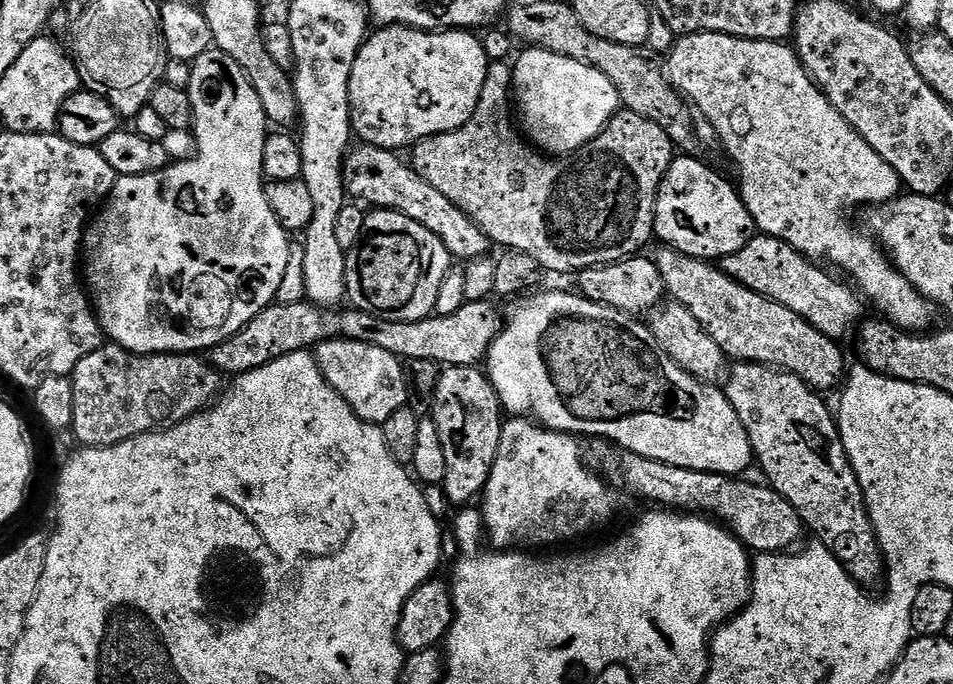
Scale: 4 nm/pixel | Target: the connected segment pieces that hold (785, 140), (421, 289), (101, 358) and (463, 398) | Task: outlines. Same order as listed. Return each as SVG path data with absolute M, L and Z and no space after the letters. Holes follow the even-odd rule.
M713 32L682 36L675 43L676 45L673 46L672 53L668 56L668 64L666 60L668 78L671 80L672 85L675 86L676 91L684 97L689 105L695 106L697 104L700 107L701 114L708 119L709 126L716 131L716 136L720 139L721 146L728 151L728 156L732 159L733 166L736 167L737 177L735 176L735 179L738 181L738 191L742 199L744 199L746 210L750 210L757 229L765 236L773 236L790 246L794 246L794 250L798 250L813 262L819 262L824 266L831 266L833 269L841 268L841 270L836 270L843 273L859 289L863 299L871 307L873 304L880 311L877 313L887 320L889 324L895 324L897 328L903 328L904 331L913 334L927 333L931 329L928 327L932 324L934 305L918 289L910 286L908 279L896 269L892 261L889 260L888 253L876 243L871 235L865 234L863 231L861 231L862 233L855 232L848 225L848 216L844 213L847 208L852 208L855 204L875 206L895 200L902 192L902 185L898 174L894 170L894 166L890 166L890 162L886 162L886 158L882 158L882 154L878 154L874 150L874 146L870 146L870 142L866 142L866 138L862 138L862 134L858 134L858 130L854 130L854 126L850 126L850 122L846 122L846 118L842 118L842 114L838 114L838 110L834 110L834 106L830 106L830 98L826 98L826 94L822 94L822 90L816 85L816 81L802 66L802 62L796 56L795 47L775 40L743 40L737 36L714 34Z
M372 214L367 217L364 229L362 230L362 238L353 246L351 253L345 255L346 262L346 278L343 287L348 288L348 292L352 295L350 300L351 307L361 311L374 314L378 318L386 318L387 320L425 320L426 317L433 315L434 306L438 302L438 286L440 280L446 278L450 267L450 257L445 248L441 248L439 240L435 239L431 234L424 231L421 224L415 224L410 218L399 214Z
M111 342L94 350L94 354L86 354L86 358L82 358L82 362L78 362L72 371L70 379L74 386L74 418L70 432L76 435L77 445L85 448L109 448L135 436L164 432L204 411L222 391L221 373L203 355L156 352L153 356L142 356L139 352L131 352L121 344Z
M445 367L436 384L430 418L438 426L442 451L446 453L444 489L449 505L468 506L483 493L498 454L500 435L504 429L500 399L492 381L479 367ZM480 371L480 372L479 372ZM460 504L460 505L456 505Z

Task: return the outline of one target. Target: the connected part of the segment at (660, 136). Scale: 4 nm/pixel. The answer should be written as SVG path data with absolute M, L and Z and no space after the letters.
M508 62L489 63L488 77L482 86L478 106L474 106L474 114L470 114L468 121L458 130L421 140L411 149L410 163L415 168L416 173L422 178L426 178L426 182L430 182L430 186L434 186L434 190L438 190L438 194L446 194L446 198L450 198L450 202L454 206L461 208L483 230L493 245L501 244L501 249L529 255L545 273L572 272L571 274L578 274L587 268L601 268L604 264L616 264L620 260L627 260L628 257L637 255L643 249L640 247L648 239L653 239L655 235L658 190L661 188L661 183L676 157L676 145L670 136L657 123L650 122L642 118L641 115L634 114L633 111L624 108L617 111L603 131L586 147L580 149L576 155L571 158L549 158L537 151L535 147L529 146L525 137L514 127L514 116L510 111L512 70L513 65Z

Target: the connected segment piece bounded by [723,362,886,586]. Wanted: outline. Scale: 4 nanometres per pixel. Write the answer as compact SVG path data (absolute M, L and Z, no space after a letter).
M736 362L731 365L730 371L727 373L726 381L723 385L724 392L728 396L730 406L734 406L734 414L738 414L738 418L742 418L742 426L746 426L746 438L750 438L750 446L752 447L752 454L755 463L760 464L760 468L764 471L766 484L769 488L777 491L784 499L788 499L790 504L794 506L794 510L800 515L803 527L813 532L815 539L828 547L835 556L842 562L842 566L848 573L855 578L856 583L861 586L869 586L868 584L881 583L882 577L886 572L886 561L884 552L880 548L880 543L876 537L876 527L872 525L872 520L868 516L868 507L864 501L862 494L862 486L858 482L858 478L854 474L854 470L848 461L846 450L842 446L842 438L840 437L840 425L834 419L834 412L824 405L825 397L814 389L809 388L806 382L802 382L802 378L798 378L789 372L782 372L779 368L765 368L762 364L745 364L743 362Z

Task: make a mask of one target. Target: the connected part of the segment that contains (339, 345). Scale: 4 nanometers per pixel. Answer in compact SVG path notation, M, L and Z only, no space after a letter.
M327 340L316 345L314 355L326 382L338 390L340 397L352 407L358 418L382 426L394 410L409 403L405 365L394 354L378 350L378 346L370 346L366 342Z

